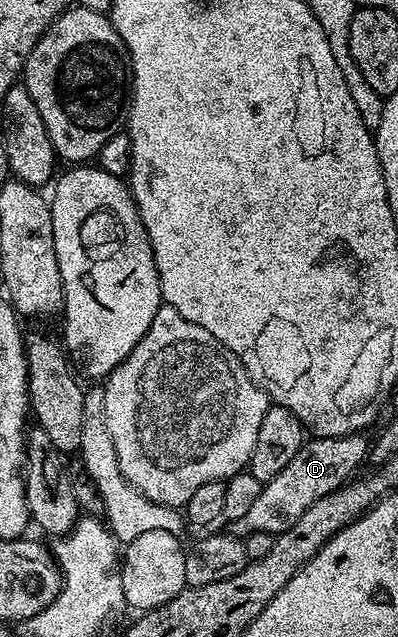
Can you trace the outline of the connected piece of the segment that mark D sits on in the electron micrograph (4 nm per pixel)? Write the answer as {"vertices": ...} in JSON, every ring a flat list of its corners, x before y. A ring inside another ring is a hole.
{"vertices":[[356,434,315,436,308,439,301,446,301,450,293,454,293,462,289,462,289,466,285,466,285,470,281,470,277,478,264,483,261,494,257,494,257,499,254,500,251,509,245,513,245,518,230,521,230,535,246,538,255,532,264,532,276,537,287,532,289,526,293,526,293,522,297,522,297,518,301,518,301,514,305,514,305,510,313,506,313,502,337,491,360,471,358,468,362,466,363,460,365,464,369,456,367,438,366,435]]}

